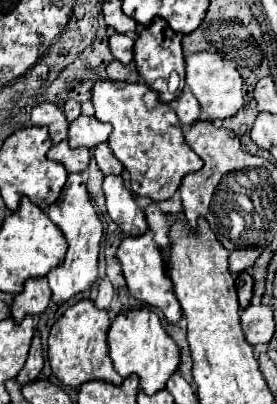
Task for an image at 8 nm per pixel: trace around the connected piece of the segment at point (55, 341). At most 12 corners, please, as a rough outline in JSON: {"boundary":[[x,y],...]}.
{"boundary":[[92,300],[52,326],[48,360],[64,386],[118,386],[106,332],[112,320]]}

